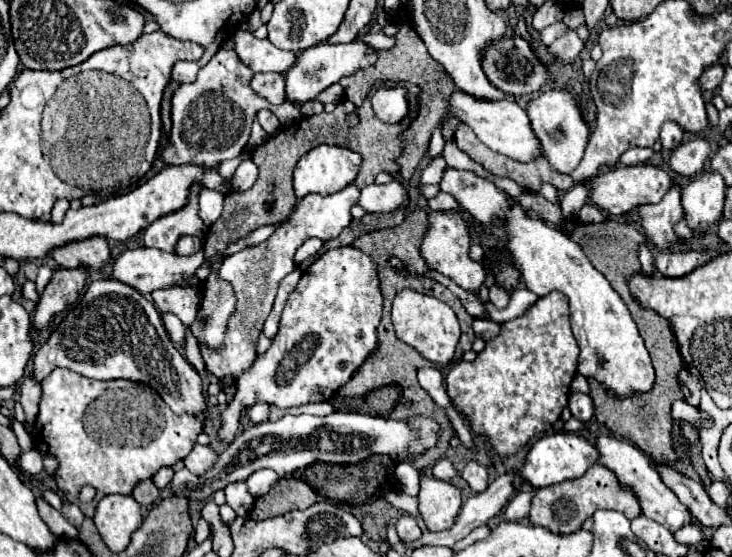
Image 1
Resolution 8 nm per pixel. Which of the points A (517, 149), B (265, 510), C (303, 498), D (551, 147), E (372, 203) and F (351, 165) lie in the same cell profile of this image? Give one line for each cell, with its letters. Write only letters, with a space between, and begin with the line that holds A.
A
B C
D
E
F

